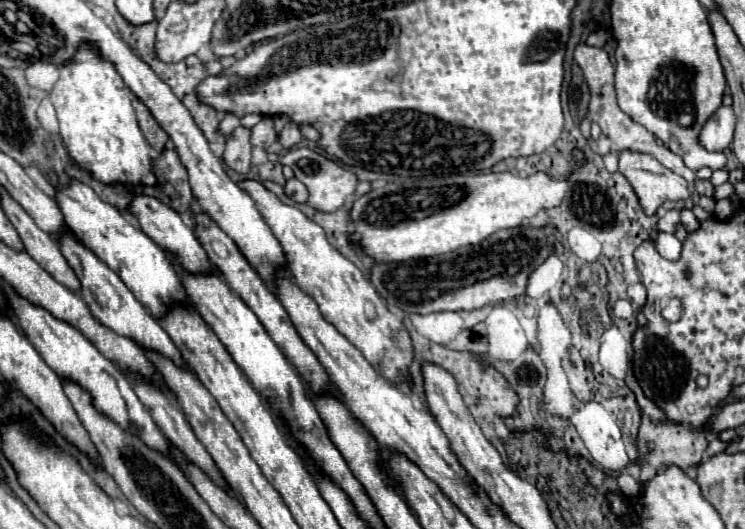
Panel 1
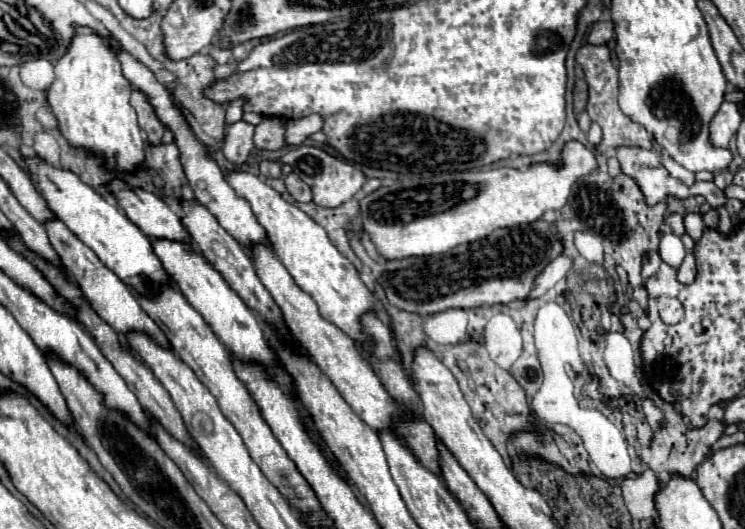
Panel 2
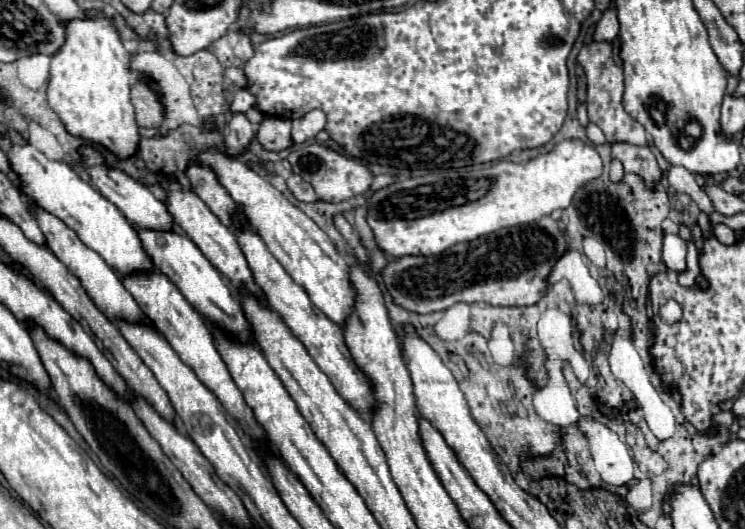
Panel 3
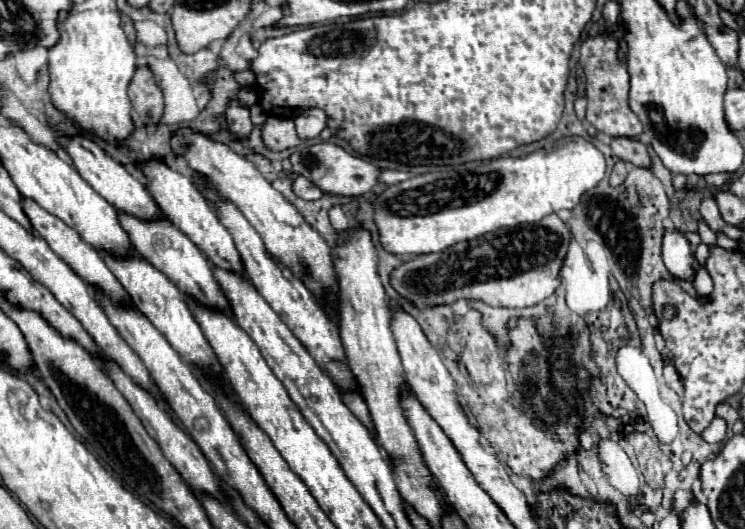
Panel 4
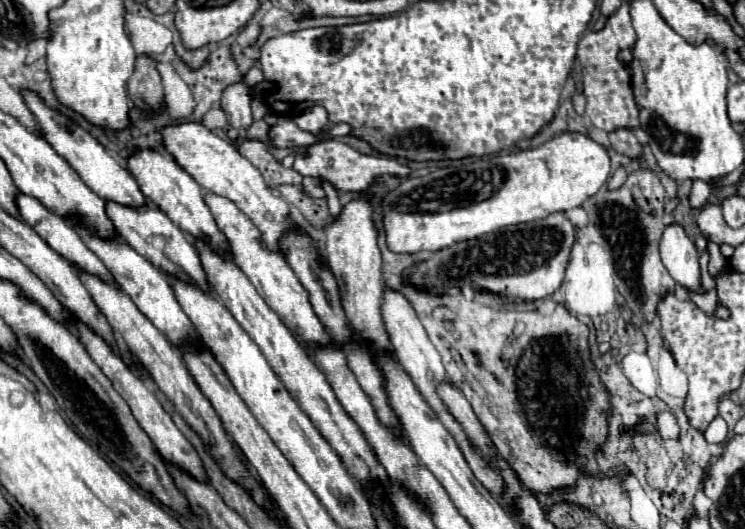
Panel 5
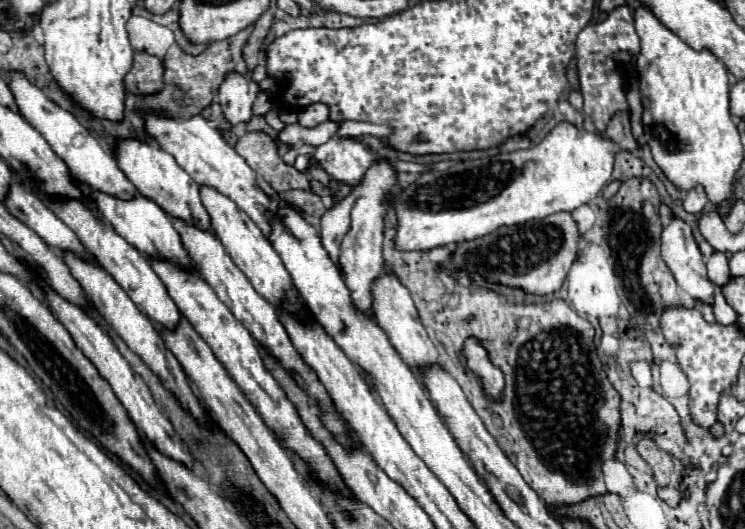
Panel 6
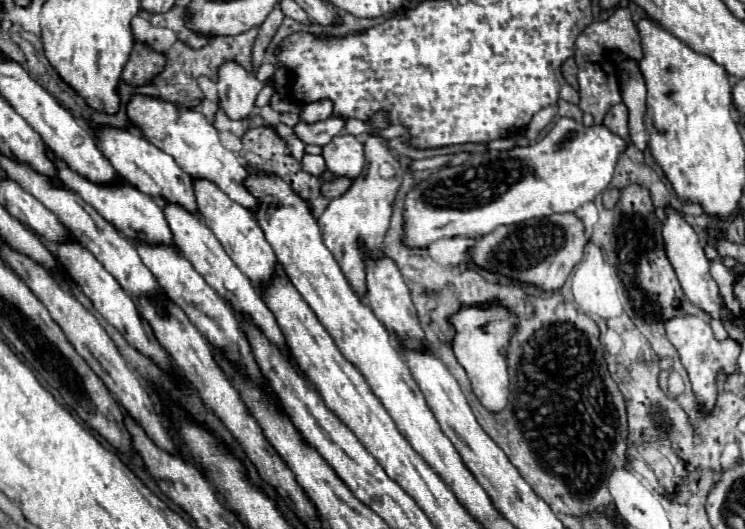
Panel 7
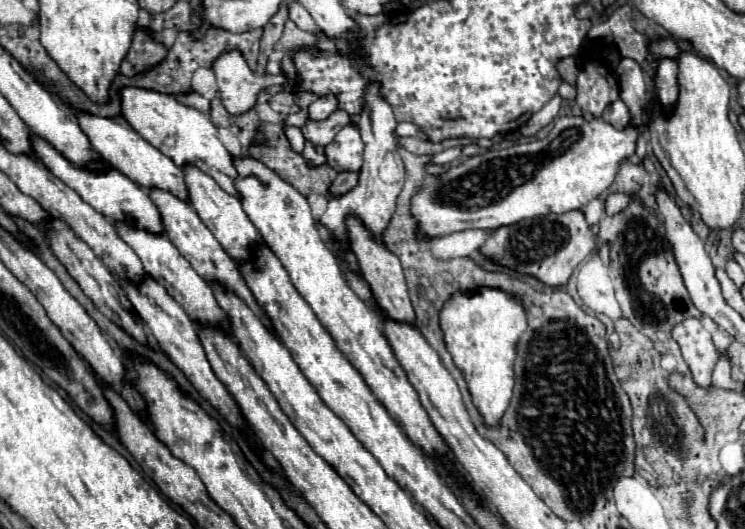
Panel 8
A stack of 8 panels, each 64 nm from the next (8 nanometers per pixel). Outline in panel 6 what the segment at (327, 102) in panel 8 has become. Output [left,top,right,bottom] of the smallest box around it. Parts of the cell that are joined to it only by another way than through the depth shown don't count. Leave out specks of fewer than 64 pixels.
[298,102,330,128]

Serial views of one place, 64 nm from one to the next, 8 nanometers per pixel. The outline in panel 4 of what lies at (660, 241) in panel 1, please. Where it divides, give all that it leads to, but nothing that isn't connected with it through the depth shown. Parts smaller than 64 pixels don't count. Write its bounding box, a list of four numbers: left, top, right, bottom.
[662,230,696,282]

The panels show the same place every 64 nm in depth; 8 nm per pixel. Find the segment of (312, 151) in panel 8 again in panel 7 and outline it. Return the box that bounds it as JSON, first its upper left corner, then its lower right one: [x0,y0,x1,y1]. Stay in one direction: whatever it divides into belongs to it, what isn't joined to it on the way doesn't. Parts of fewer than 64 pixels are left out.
[302,154,326,176]

